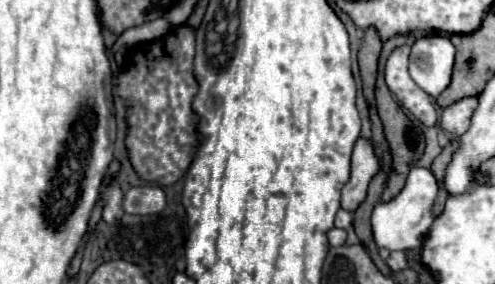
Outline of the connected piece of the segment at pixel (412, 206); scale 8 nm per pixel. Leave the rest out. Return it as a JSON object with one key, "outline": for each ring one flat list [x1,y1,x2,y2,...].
{"outline":[[413,166,407,176,405,188,391,202,379,202,373,210,371,226,373,226,375,244,379,248,387,248,391,252,419,248,435,220,435,216,431,212,435,198,437,198,437,180,435,180,433,172,429,168]]}

